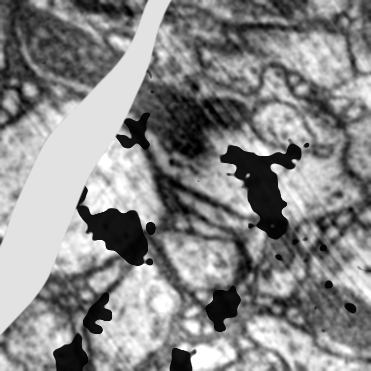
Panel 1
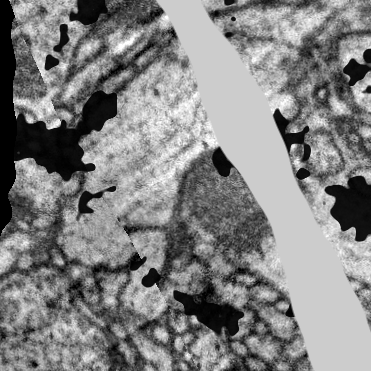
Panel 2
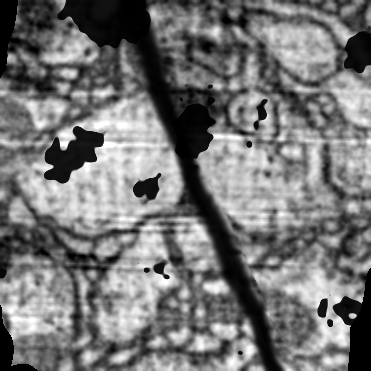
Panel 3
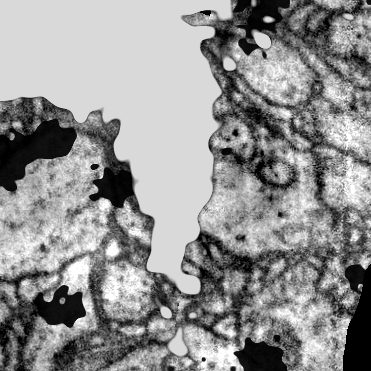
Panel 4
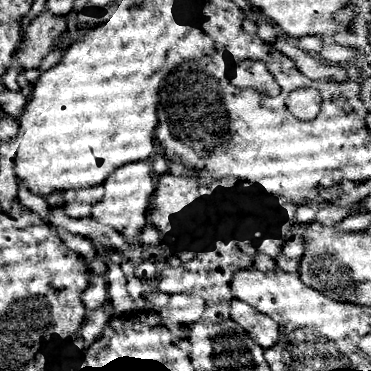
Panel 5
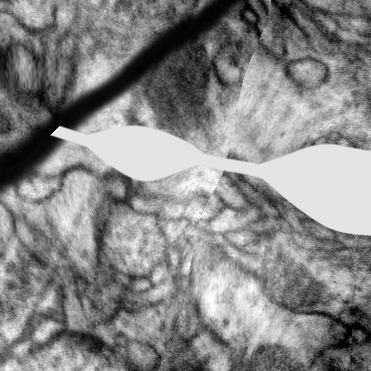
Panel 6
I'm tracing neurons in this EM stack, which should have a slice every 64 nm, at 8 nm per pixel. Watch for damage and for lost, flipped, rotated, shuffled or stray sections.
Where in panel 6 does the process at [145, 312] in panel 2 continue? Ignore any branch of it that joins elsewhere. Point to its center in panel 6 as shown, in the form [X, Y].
[76, 225]

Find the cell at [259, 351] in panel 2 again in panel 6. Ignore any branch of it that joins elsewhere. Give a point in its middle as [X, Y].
[243, 239]

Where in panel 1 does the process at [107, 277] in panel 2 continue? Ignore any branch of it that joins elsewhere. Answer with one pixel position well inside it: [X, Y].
[101, 281]

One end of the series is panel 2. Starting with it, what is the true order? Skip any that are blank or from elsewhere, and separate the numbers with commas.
2, 5, 6, 4, 3, 1

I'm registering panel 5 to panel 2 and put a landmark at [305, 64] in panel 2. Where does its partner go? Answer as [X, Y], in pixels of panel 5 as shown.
[223, 2]

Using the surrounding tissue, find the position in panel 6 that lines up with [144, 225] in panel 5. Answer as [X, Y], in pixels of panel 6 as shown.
[98, 252]

